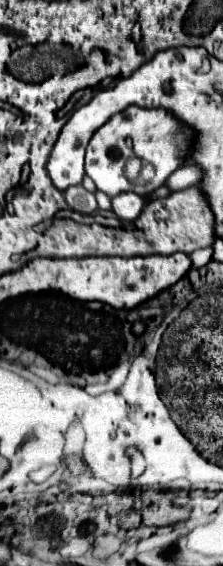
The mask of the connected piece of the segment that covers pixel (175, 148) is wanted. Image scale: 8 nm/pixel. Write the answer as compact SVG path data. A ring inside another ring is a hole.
M128 106L126 110L114 114L106 124L102 124L94 136L90 138L88 150L86 150L86 174L94 180L96 188L108 194L110 198L122 192L136 192L140 196L152 194L156 188L160 188L166 178L184 166L184 156L190 146L192 132L182 126L170 112L166 110L146 110L140 106ZM132 154L144 162L150 162L154 166L154 178L148 184L132 184L126 174L124 166L132 158Z

